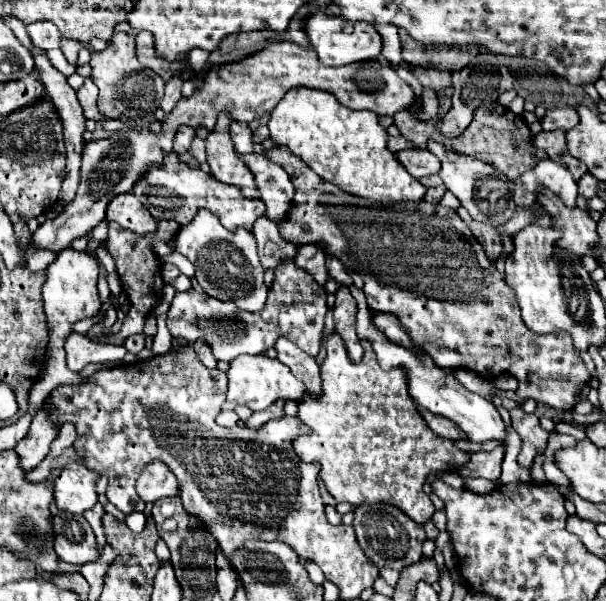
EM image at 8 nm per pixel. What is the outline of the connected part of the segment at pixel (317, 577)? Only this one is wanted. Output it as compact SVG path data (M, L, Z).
M306 561L306 563L304 563L304 567L306 567L308 577L310 577L310 581L312 581L314 585L322 585L322 583L324 583L324 573L322 573L322 569L320 569L316 563Z

